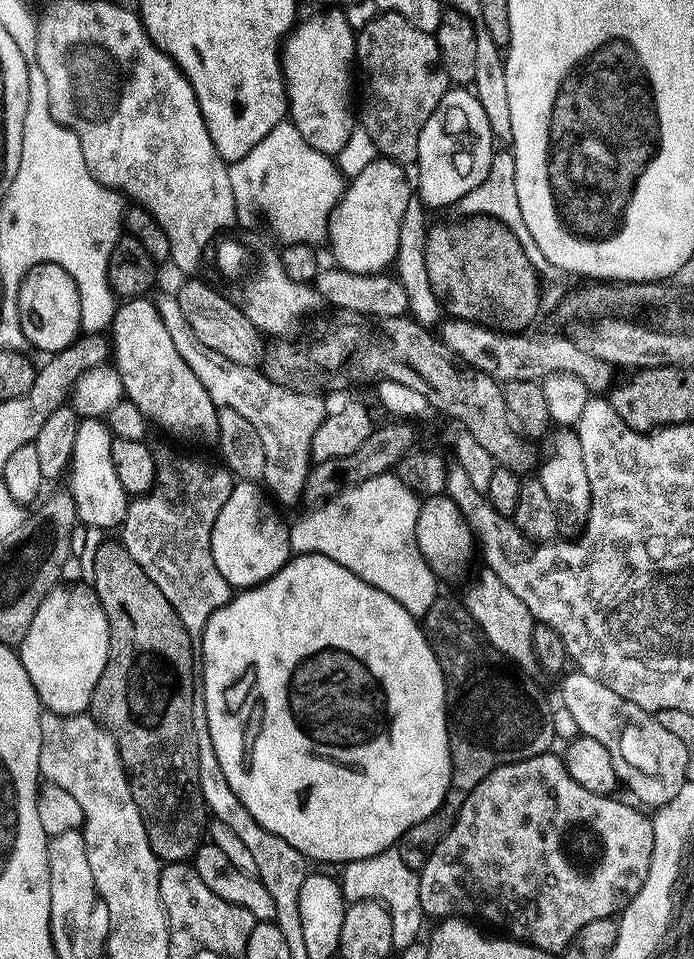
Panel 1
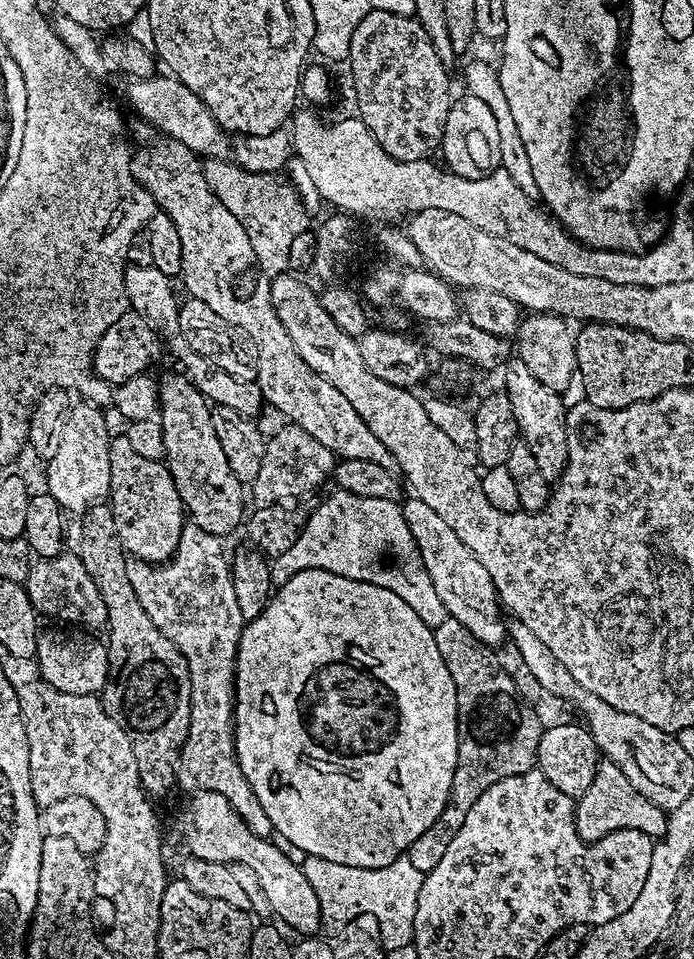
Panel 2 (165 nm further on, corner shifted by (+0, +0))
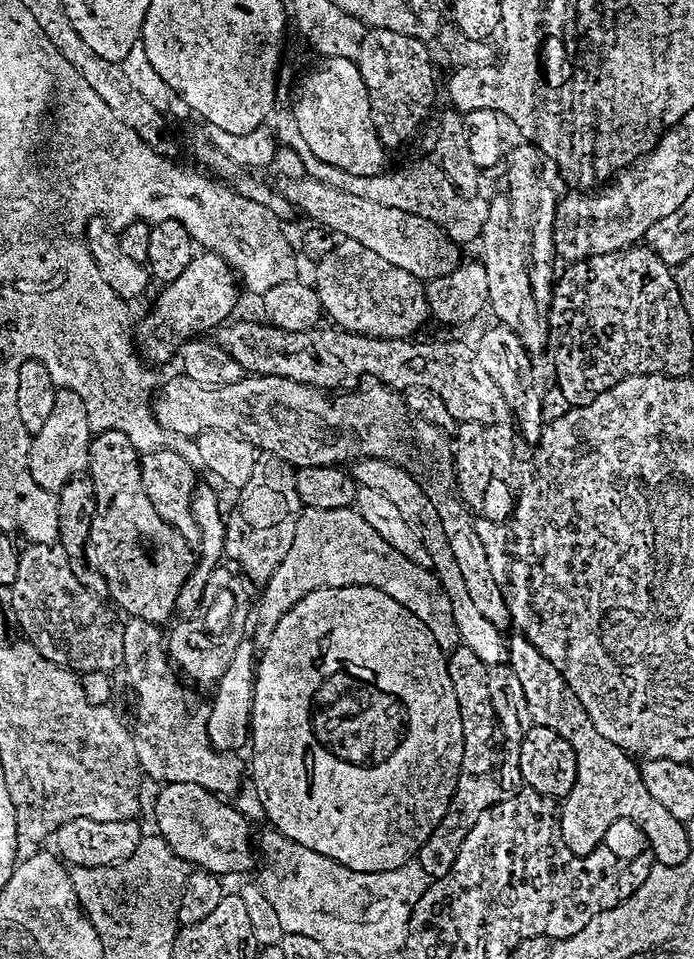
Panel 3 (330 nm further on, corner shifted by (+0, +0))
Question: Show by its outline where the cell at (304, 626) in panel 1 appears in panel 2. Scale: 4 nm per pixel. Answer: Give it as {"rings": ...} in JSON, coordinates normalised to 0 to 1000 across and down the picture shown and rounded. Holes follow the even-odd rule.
{"rings":[[[435,594],[424,599],[411,609],[396,614],[395,620],[380,631],[378,640],[372,640],[365,647],[356,648],[352,660],[346,663],[343,678],[340,679],[340,732],[337,735],[337,762],[340,765],[340,792],[349,799],[349,807],[354,807],[354,815],[372,828],[372,836],[378,836],[378,845],[383,845],[383,853],[389,853],[396,871],[405,877],[416,876],[429,887],[438,888],[439,894],[457,893],[470,899],[487,899],[493,903],[516,903],[517,905],[549,905],[562,903],[562,899],[578,896],[586,889],[591,878],[608,871],[637,849],[643,840],[646,830],[651,826],[651,812],[657,802],[660,790],[660,753],[657,752],[657,721],[654,719],[654,707],[648,707],[648,699],[643,699],[643,690],[637,690],[637,682],[631,682],[631,669],[625,669],[625,658],[602,644],[602,640],[568,615],[550,615],[550,611],[539,611],[533,607],[516,607],[510,603],[493,603],[486,596],[476,594]]]}

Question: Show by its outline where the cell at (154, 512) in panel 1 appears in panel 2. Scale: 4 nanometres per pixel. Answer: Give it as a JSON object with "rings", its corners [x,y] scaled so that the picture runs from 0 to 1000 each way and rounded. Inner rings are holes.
{"rings":[[[278,544],[267,545],[262,561],[256,561],[251,578],[235,588],[215,588],[206,582],[186,583],[187,611],[193,611],[193,617],[199,619],[199,626],[205,628],[210,640],[216,640],[233,661],[239,661],[239,665],[245,665],[259,676],[274,699],[274,761],[259,783],[258,816],[272,818],[277,824],[320,828],[320,832],[326,832],[326,836],[331,836],[331,840],[343,845],[343,849],[352,854],[354,861],[360,861],[367,872],[390,873],[395,864],[389,853],[383,853],[383,845],[378,845],[372,828],[366,828],[360,815],[354,815],[354,807],[349,807],[349,799],[340,792],[340,679],[354,648],[349,644],[349,636],[343,636],[334,589],[330,581],[323,581],[321,566],[324,564],[318,560],[300,556],[291,548]]]}

